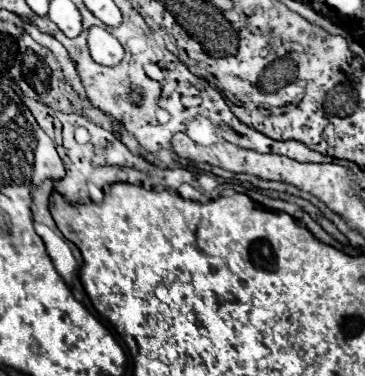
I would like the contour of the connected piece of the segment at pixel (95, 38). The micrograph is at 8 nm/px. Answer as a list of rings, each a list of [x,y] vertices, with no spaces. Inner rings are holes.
[[[90,27],[88,29],[88,49],[96,63],[100,65],[118,65],[124,57],[124,49],[120,41],[108,33],[104,27]]]

